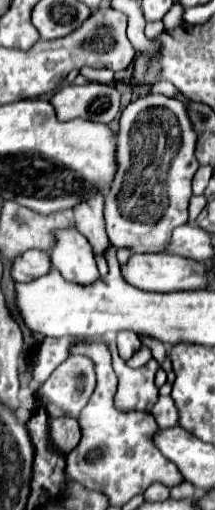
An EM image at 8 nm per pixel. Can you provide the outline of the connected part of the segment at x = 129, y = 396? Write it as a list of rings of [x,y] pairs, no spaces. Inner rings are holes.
[[[107,341],[112,353],[113,369],[118,375],[118,393],[116,393],[116,405],[126,411],[140,409],[142,411],[142,401],[152,401],[158,399],[158,389],[154,385],[154,375],[160,369],[160,363],[156,359],[150,359],[144,367],[132,369],[126,367],[118,354],[115,341]]]

